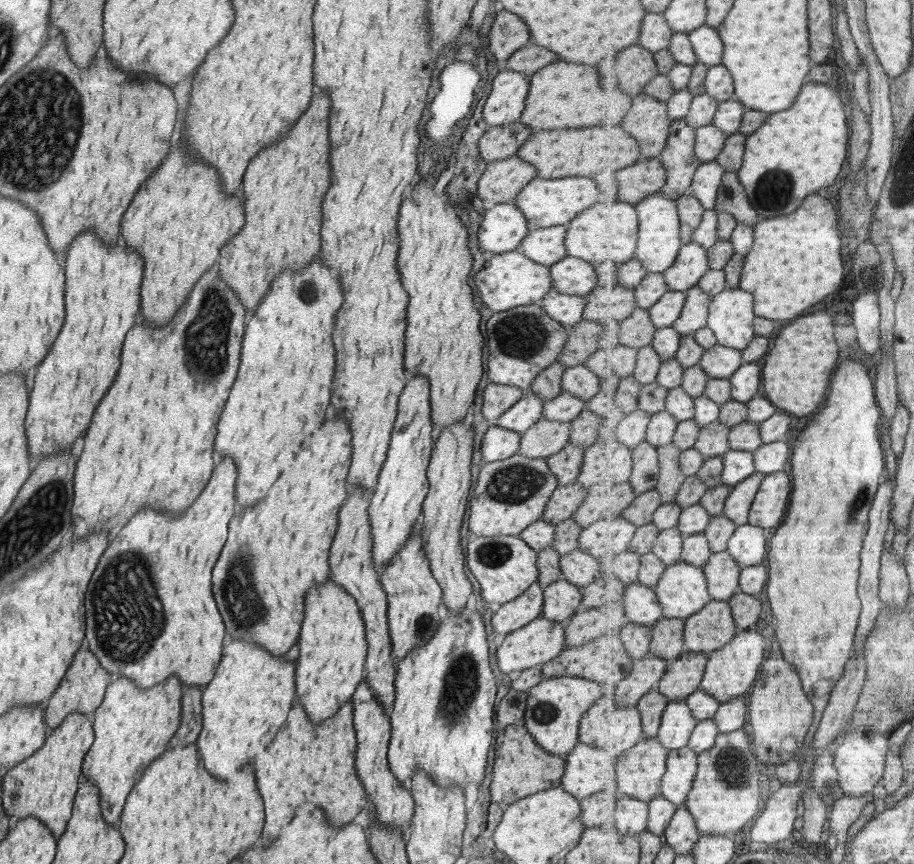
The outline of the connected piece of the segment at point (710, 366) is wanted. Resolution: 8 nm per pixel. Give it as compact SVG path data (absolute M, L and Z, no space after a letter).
M720 343L712 349L708 349L701 366L710 372L713 378L732 379L736 372L747 364L744 351Z

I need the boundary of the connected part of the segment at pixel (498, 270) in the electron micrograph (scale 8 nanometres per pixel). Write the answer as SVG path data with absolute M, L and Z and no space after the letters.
M520 250L487 255L486 262L471 278L471 282L492 314L519 306L538 304L553 288L549 267L530 260Z

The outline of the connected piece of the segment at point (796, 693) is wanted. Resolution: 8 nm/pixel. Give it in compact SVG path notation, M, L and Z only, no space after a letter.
M776 639L771 652L770 660L767 660L763 668L764 673L752 690L749 705L752 707L750 716L756 752L764 763L776 765L799 758L806 736L816 722L816 706L806 694L799 668L785 657L780 640Z

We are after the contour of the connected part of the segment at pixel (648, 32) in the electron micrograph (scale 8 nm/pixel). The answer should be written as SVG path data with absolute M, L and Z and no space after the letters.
M652 12L646 16L640 44L657 53L671 48L676 33L666 14Z

